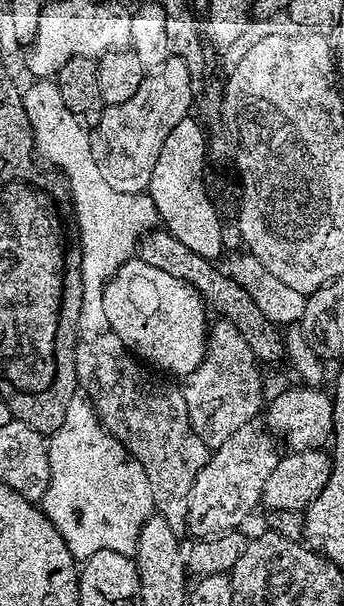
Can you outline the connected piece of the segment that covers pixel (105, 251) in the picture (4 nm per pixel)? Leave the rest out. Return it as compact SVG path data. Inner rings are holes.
M39 78L21 95L25 114L35 124L35 136L43 156L59 164L71 176L75 187L75 203L78 208L83 229L78 232L79 248L83 257L79 260L79 280L83 283L83 301L79 304L79 320L91 330L107 328L105 308L103 306L103 287L115 275L118 268L136 255L141 237L152 231L160 223L155 203L150 194L121 194L108 186L105 178L97 171L97 162L93 162L91 138L82 120L75 116L61 98L61 90L54 79Z

